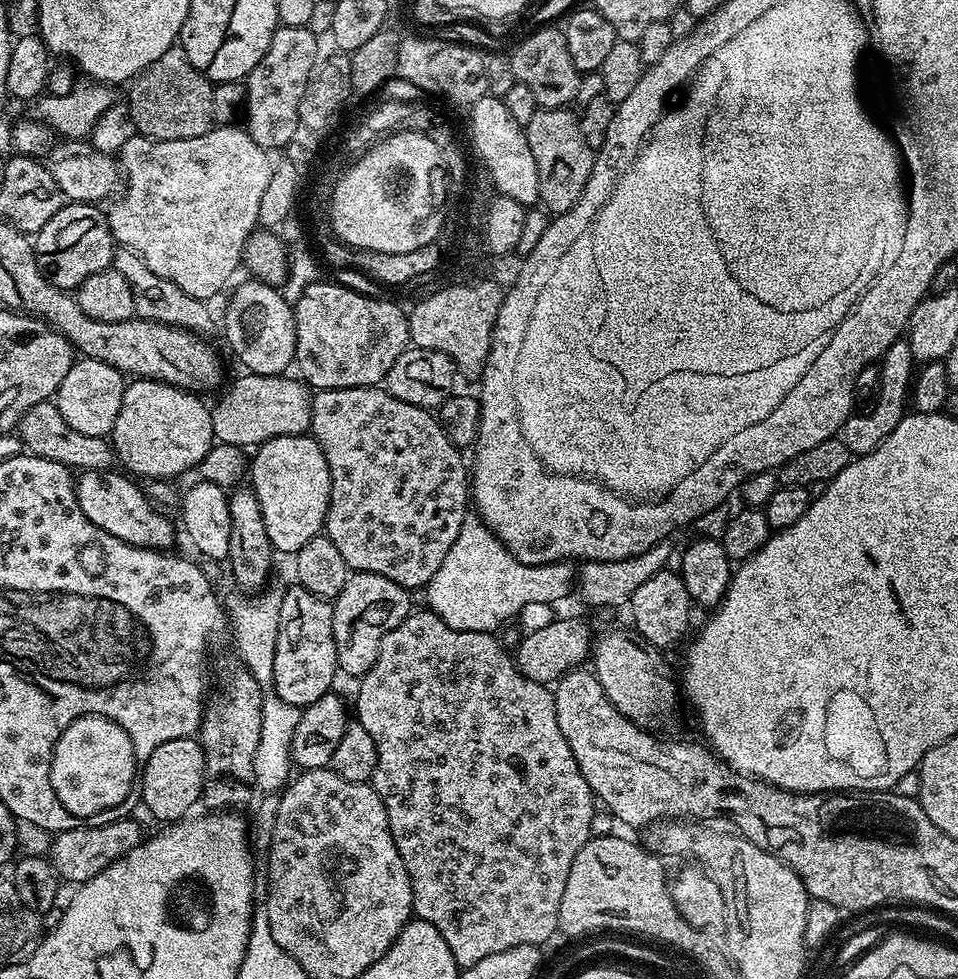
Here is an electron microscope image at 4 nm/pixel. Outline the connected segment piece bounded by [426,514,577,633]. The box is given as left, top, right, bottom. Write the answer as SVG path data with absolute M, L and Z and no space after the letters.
M472 514L462 522L454 546L450 546L438 574L428 583L427 607L454 630L495 633L511 621L511 616L519 617L522 606L529 602L555 605L563 596L573 595L576 579L577 569L568 562L523 564L504 548L479 516Z

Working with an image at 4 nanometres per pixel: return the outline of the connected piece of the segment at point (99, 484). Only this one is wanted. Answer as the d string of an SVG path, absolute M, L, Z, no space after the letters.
M101 470L79 473L76 480L76 497L78 506L82 506L82 514L94 522L106 534L114 534L114 538L122 538L122 542L133 544L139 548L151 548L153 550L168 550L172 544L172 524L163 516L161 509L153 505L148 499L147 491L140 488L131 475L123 471Z

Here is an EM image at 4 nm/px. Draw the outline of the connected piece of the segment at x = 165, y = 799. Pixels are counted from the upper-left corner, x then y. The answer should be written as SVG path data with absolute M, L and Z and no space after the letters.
M187 736L174 738L174 742L162 742L162 746L158 746L158 750L154 750L154 754L150 754L148 761L142 765L138 795L143 807L148 807L154 819L164 820L160 822L179 822L185 819L193 811L191 808L201 803L205 770L204 747L200 745L199 739Z

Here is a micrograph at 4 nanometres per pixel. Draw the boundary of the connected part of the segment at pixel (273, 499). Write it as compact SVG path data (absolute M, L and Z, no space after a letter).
M311 434L303 436L279 436L270 438L255 449L256 457L250 460L250 487L256 493L258 506L262 506L262 522L266 522L266 534L277 553L295 554L310 542L310 538L321 535L324 519L330 506L330 466L326 466L326 454Z

